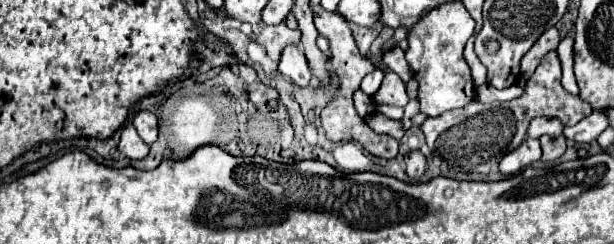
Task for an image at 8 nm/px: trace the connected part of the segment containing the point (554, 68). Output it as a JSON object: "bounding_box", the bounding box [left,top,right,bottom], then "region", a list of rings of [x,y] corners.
{"bounding_box":[421,52,591,174],"region":[[[549,52],[541,60],[535,74],[529,78],[525,92],[513,100],[513,114],[495,114],[497,112],[495,104],[481,104],[473,100],[463,108],[467,112],[465,120],[453,126],[453,130],[431,130],[431,118],[427,118],[421,124],[421,132],[425,134],[425,142],[431,154],[439,156],[449,168],[459,168],[461,172],[489,174],[491,168],[495,168],[507,152],[515,150],[525,140],[529,122],[535,116],[557,118],[563,126],[577,124],[587,114],[591,114],[591,106],[583,102],[579,96],[571,96],[569,92],[565,92],[559,76],[561,76],[559,58],[555,52]]]}

